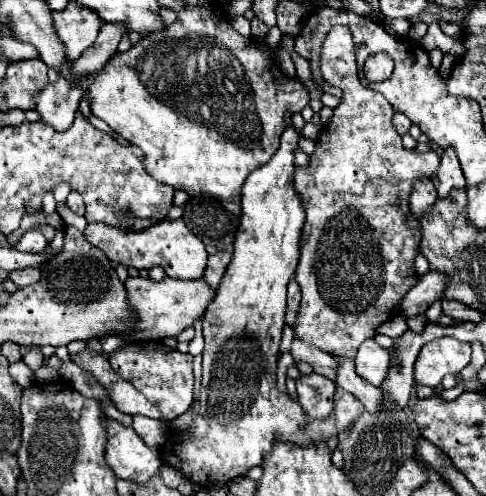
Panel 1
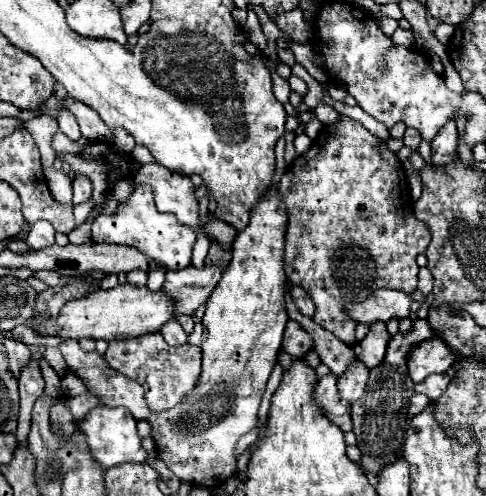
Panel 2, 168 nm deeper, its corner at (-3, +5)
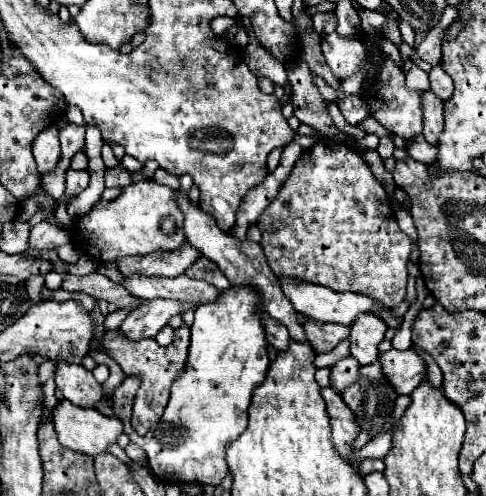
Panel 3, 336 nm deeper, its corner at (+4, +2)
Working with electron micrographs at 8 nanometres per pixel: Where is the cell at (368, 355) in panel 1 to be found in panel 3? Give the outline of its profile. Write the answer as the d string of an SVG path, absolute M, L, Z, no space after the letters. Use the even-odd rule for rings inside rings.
M361 313L357 315L357 319L353 321L351 327L351 355L359 361L359 365L369 365L373 361L377 361L379 351L377 345L385 339L385 323L371 315L371 313Z

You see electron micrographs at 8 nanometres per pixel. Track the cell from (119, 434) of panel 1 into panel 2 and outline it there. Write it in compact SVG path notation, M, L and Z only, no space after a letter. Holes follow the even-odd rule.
M98 406L88 416L84 416L80 428L86 434L92 456L104 468L112 468L112 466L124 464L124 462L146 462L146 458L148 458L148 452L144 450L142 438L138 436L138 430L136 430L136 420L132 418L132 414L126 408Z

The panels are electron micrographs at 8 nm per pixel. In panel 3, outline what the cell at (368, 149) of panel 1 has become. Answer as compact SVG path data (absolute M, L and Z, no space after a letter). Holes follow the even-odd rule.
M323 139L311 149L305 149L277 197L259 217L257 227L263 233L261 247L277 277L297 277L333 289L338 287L338 292L363 294L389 309L405 299L411 239L399 229L385 189L373 177L361 155L349 149L347 143Z

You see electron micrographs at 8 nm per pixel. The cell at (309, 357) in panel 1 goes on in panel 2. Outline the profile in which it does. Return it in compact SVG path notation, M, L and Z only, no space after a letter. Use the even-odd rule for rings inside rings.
M288 320L286 330L284 330L284 340L282 348L292 356L292 358L304 358L312 350L312 338L296 320Z

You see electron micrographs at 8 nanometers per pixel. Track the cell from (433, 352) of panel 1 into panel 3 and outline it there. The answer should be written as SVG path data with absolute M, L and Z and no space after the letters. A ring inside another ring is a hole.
M389 349L385 353L379 353L379 361L385 379L399 395L409 395L425 379L427 365L413 349Z

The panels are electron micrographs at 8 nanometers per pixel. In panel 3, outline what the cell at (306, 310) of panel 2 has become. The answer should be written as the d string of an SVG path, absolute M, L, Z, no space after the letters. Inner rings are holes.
M309 319L303 325L303 329L307 335L307 341L313 345L317 355L335 349L337 343L341 343L343 339L349 337L349 327L337 325L337 323L321 323L315 319Z

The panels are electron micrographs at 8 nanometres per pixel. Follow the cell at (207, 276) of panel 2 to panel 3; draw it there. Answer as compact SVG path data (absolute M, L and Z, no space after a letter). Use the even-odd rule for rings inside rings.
M171 299L147 301L127 315L127 319L119 327L119 333L129 341L155 337L157 331L165 327L173 315L179 315L187 309L195 309L193 303L177 303Z

